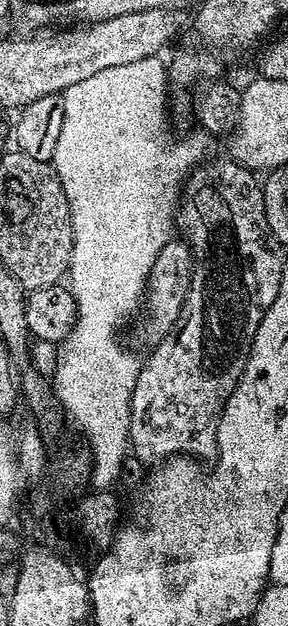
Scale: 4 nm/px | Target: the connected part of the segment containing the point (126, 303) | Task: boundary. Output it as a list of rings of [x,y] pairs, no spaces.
[[[154,57],[146,60],[134,60],[134,64],[118,64],[118,68],[106,68],[106,72],[97,72],[94,76],[82,80],[82,84],[74,84],[70,89],[63,91],[66,117],[62,120],[62,132],[58,136],[58,148],[54,148],[54,156],[51,161],[62,180],[62,188],[66,192],[68,207],[72,210],[72,264],[70,267],[72,282],[70,281],[70,289],[72,295],[76,297],[76,326],[72,329],[72,334],[64,339],[62,343],[62,353],[59,355],[56,364],[56,373],[51,375],[50,382],[54,387],[57,403],[80,425],[81,432],[88,437],[89,444],[87,443],[87,445],[90,447],[90,461],[92,463],[91,477],[94,482],[96,478],[97,483],[95,485],[100,488],[108,488],[113,485],[111,482],[119,476],[120,469],[124,466],[124,454],[126,458],[129,453],[130,400],[142,365],[139,357],[136,359],[130,351],[124,350],[124,346],[120,343],[120,338],[116,333],[120,330],[120,321],[127,314],[134,313],[139,306],[141,309],[142,299],[145,297],[148,284],[148,273],[154,268],[154,260],[160,249],[167,242],[173,241],[174,223],[177,221],[182,201],[182,187],[192,171],[209,157],[207,142],[209,139],[203,133],[197,132],[198,134],[192,134],[189,138],[180,138],[177,142],[172,139],[172,134],[168,131],[170,74],[165,63],[163,66],[160,61],[159,57]]]

